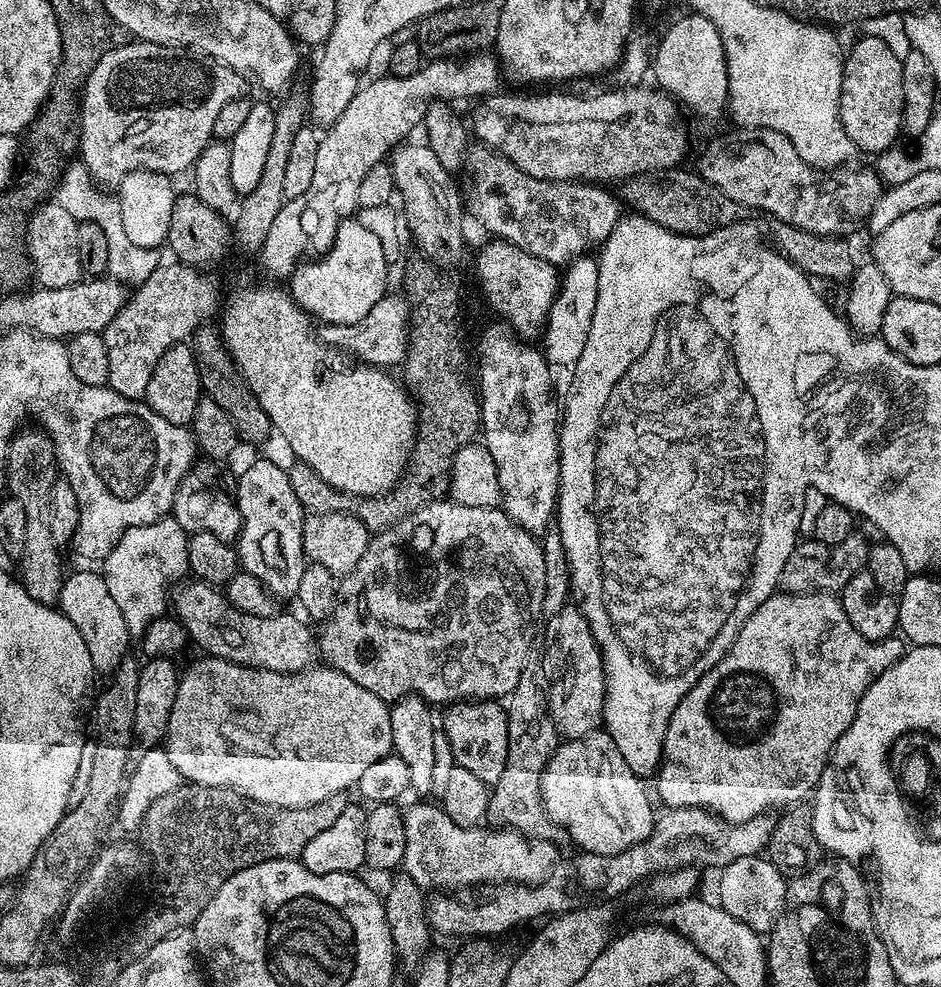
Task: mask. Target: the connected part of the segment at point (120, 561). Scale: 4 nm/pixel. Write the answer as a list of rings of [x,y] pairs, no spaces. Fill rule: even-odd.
[[[171,516],[148,523],[146,526],[131,527],[120,536],[114,550],[102,562],[102,575],[106,588],[118,605],[122,618],[126,621],[131,637],[143,636],[148,624],[165,615],[168,608],[168,595],[172,582],[181,581],[188,573],[188,534]]]

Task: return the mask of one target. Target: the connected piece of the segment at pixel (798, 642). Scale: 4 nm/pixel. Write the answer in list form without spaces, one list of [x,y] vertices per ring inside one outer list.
[[[777,591],[754,614],[746,618],[740,633],[728,648],[728,653],[678,702],[666,728],[664,739],[664,759],[661,760],[656,780],[655,795],[668,808],[703,808],[730,824],[741,824],[755,816],[771,813],[772,808],[787,809],[807,801],[816,791],[816,783],[824,773],[824,765],[832,755],[832,747],[846,734],[850,722],[854,722],[854,714],[858,710],[860,700],[866,690],[883,674],[900,661],[905,654],[906,644],[900,638],[885,638],[883,640],[867,640],[850,622],[844,609],[843,599],[830,592],[786,592]]]

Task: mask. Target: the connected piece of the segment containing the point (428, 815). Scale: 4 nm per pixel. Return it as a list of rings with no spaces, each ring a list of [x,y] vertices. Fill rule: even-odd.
[[[416,802],[409,808],[403,809],[404,821],[406,822],[406,854],[402,865],[403,871],[414,878],[419,888],[425,890],[468,890],[473,886],[485,884],[541,884],[556,867],[561,849],[549,840],[529,840],[513,828],[503,826],[493,830],[488,826],[479,828],[463,828],[454,822],[450,822],[443,807],[434,808],[428,802]]]

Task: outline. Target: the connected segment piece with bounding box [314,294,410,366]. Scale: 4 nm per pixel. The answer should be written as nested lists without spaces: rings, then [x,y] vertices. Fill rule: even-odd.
[[[385,294],[362,318],[353,324],[326,324],[321,323],[315,329],[316,335],[321,342],[331,344],[337,348],[343,348],[349,354],[355,354],[363,363],[377,366],[399,365],[405,354],[408,353],[408,329],[410,327],[410,304],[403,295],[392,296]]]

